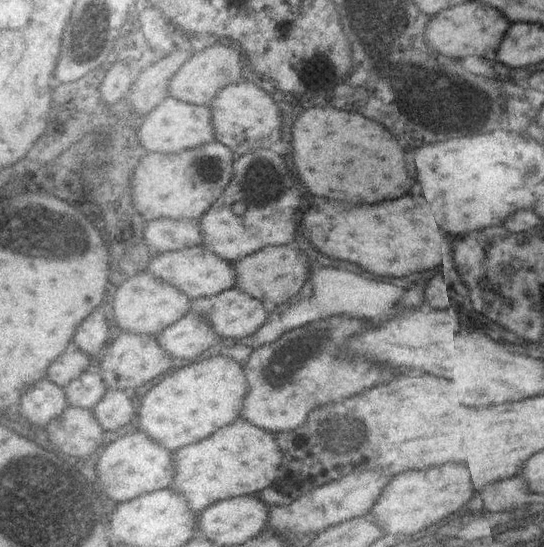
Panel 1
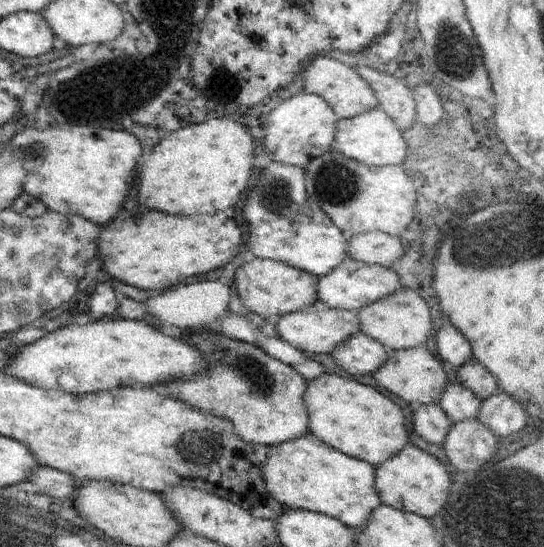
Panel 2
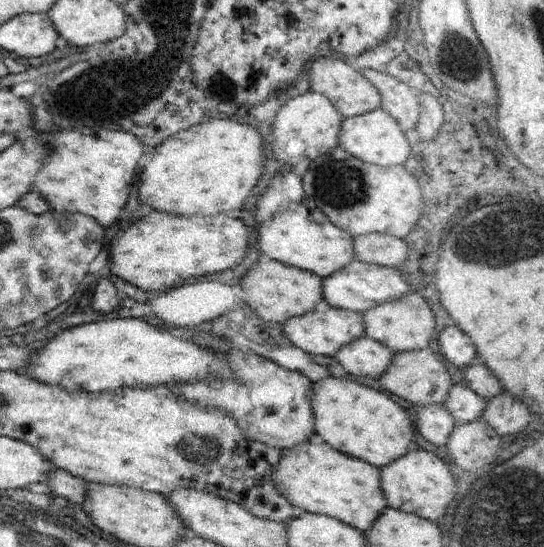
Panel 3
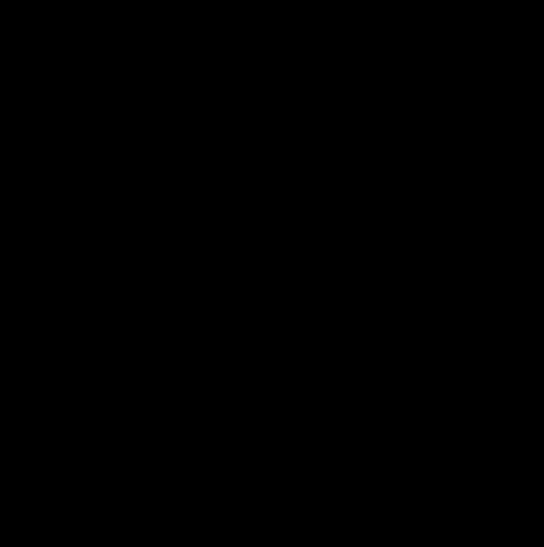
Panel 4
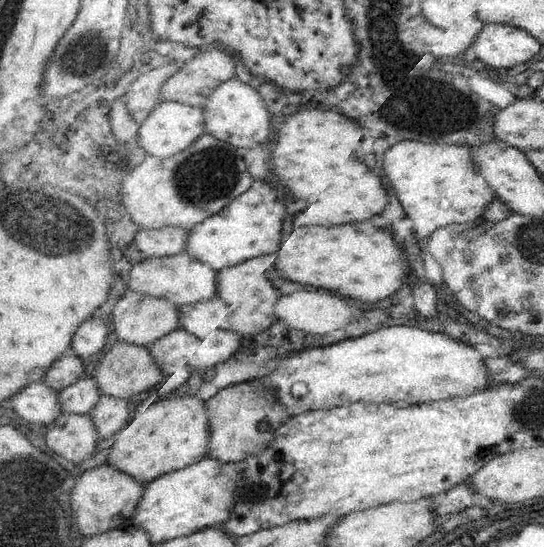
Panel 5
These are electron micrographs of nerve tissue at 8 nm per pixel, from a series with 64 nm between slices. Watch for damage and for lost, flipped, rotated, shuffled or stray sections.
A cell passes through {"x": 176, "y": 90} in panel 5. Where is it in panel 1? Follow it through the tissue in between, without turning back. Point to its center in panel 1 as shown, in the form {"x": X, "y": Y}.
{"x": 201, "y": 78}

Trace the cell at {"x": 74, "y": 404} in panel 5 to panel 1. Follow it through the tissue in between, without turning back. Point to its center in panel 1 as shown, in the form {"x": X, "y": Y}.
{"x": 85, "y": 393}

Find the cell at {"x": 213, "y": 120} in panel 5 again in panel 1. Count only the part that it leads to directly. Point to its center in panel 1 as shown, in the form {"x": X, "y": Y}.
{"x": 244, "y": 118}

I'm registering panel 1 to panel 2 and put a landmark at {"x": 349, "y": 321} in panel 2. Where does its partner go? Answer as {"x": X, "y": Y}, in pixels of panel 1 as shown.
{"x": 192, "y": 309}

